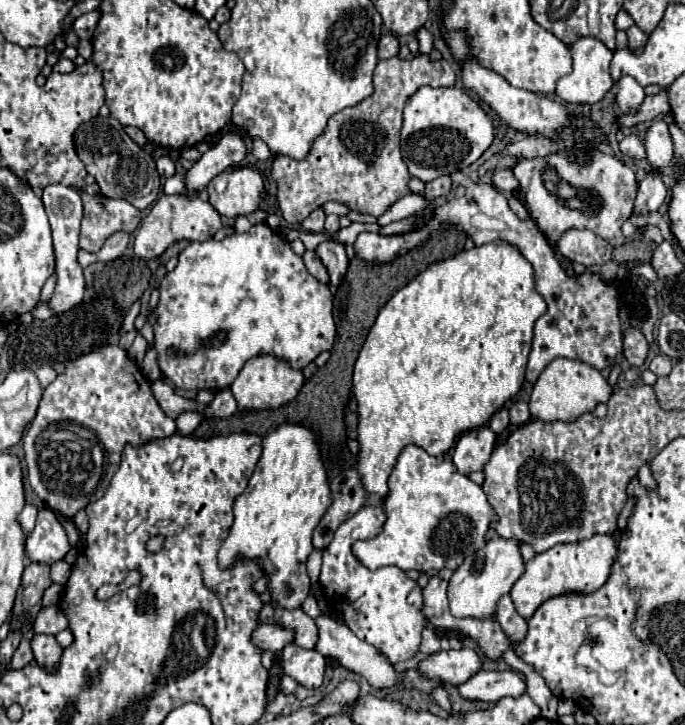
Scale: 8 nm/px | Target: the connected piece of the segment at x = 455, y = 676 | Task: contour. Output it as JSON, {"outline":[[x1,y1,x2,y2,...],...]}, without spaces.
{"outline":[[468,647,438,651,418,665,420,673,432,681,444,681,448,685,466,683,474,673,482,669,482,657]]}

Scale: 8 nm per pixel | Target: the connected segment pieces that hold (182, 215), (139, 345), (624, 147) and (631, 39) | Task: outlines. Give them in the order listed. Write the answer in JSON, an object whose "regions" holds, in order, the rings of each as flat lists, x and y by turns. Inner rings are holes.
{"regions":[[[160,195,142,221,142,227,134,241,134,253,140,259,154,259,160,257,172,243,180,239,188,239,188,241,212,239,220,227,222,227,222,219,208,201,190,195]],[[138,334,133,341,132,346,128,349,127,353,130,359,137,364,140,364,145,357,147,352,147,341,142,337,141,334]],[[626,135,622,141,620,141,620,151,632,159,642,159,646,157,646,149,644,149,644,143,636,137,636,135]],[[632,25,630,29,626,29,626,35,628,35,628,47,630,49,640,49,648,41,648,35,640,27,636,27,636,25]]]}

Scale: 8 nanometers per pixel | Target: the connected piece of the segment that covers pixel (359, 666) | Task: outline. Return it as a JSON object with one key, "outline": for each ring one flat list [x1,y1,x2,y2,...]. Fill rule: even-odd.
{"outline":[[316,619,314,623,318,623,318,643,314,647,314,651,322,653,324,657,334,657,338,659,348,671,354,671,356,675,368,679,370,685,378,687,378,689,386,689,386,687,392,687,396,685,404,673,396,671,386,659,382,653,378,653,374,647,370,647,368,643,360,641,344,623,338,623,334,619]]}

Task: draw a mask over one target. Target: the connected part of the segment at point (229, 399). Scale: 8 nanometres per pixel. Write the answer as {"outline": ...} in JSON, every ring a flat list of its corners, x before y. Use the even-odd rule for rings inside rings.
{"outline":[[226,389,226,391,216,393,216,397,214,397,214,399,212,399,212,403,202,411,202,415,204,415,204,417,222,419,222,417,230,417,230,415,234,415,234,413,236,413,236,409,238,409,236,399,234,399,232,391,230,391,230,389]]}

